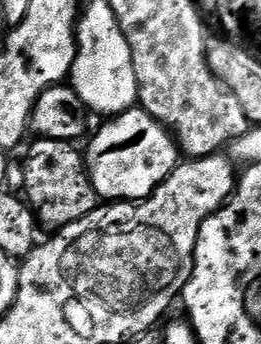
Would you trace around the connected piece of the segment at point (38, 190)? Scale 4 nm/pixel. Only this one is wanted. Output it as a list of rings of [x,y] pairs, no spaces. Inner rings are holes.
[[[68,140],[32,141],[29,157],[24,157],[25,186],[24,199],[33,210],[38,225],[45,224],[49,230],[66,228],[71,222],[79,222],[87,214],[91,214],[99,206],[99,197],[89,177],[89,166],[76,143]]]

